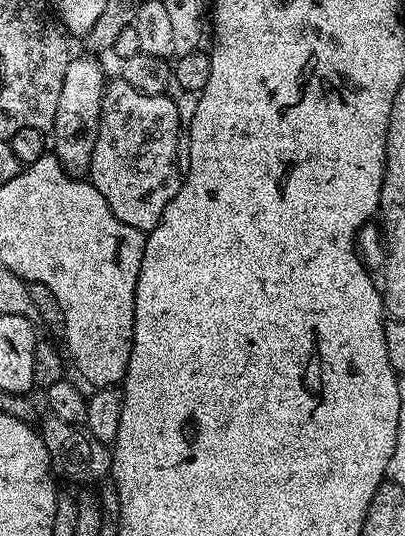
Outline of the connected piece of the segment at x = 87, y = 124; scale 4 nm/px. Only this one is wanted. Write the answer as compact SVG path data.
M74 56L67 67L67 75L63 75L63 91L59 94L59 108L55 111L55 123L51 130L51 153L59 159L59 163L71 177L84 178L91 167L91 151L95 151L95 143L99 135L101 104L106 84L107 76L105 77L100 63L93 57Z

